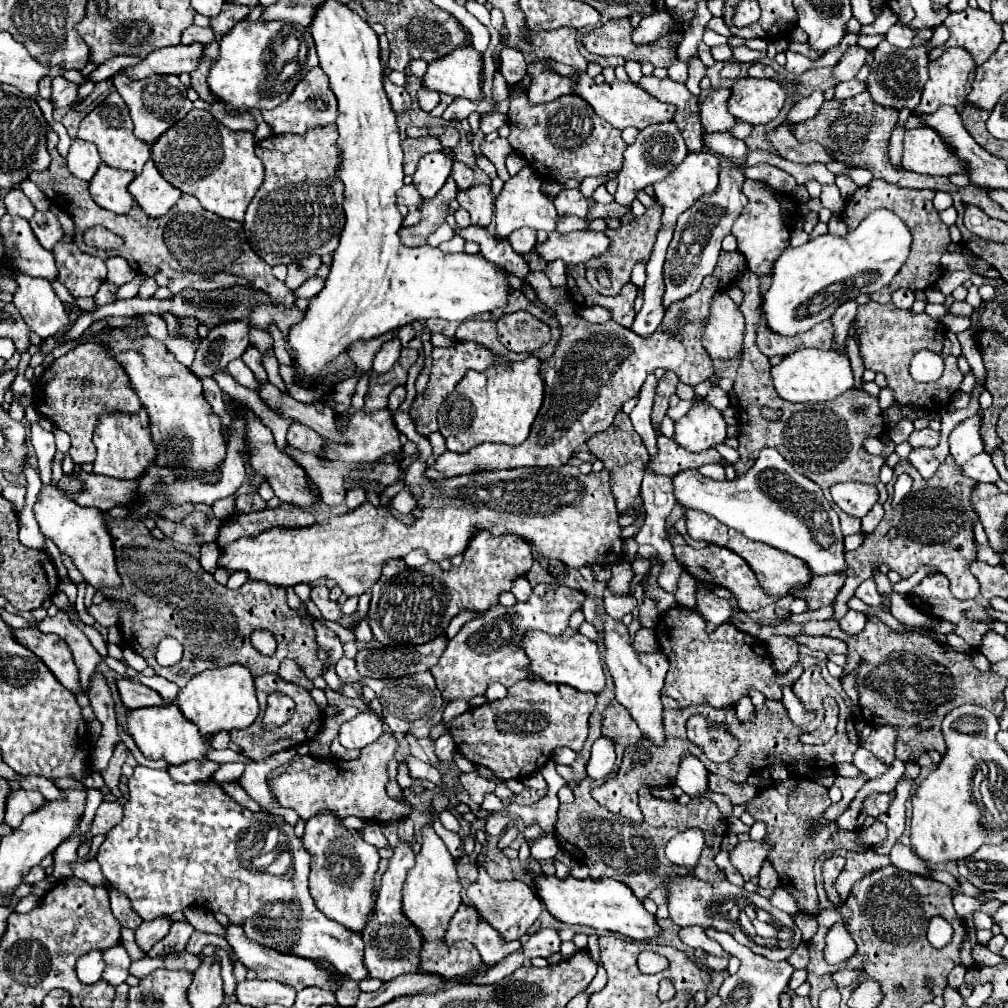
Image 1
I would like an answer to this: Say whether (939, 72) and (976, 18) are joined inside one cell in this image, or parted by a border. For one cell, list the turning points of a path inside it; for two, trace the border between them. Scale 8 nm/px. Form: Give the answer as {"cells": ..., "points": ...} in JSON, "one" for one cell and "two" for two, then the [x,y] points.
{"cells":"two","points":[[929,60],[935,61],[940,55],[944,54],[946,49],[958,46],[963,47],[972,55],[977,66]]}

